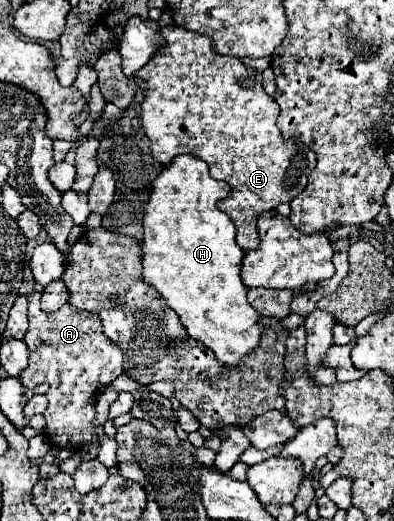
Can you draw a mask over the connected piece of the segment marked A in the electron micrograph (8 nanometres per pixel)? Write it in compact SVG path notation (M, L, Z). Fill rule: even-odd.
M36 291L28 295L28 319L30 327L24 341L30 349L30 365L20 375L20 381L30 389L48 381L50 405L44 411L46 437L54 447L76 453L82 449L82 443L98 437L92 423L96 397L100 387L122 375L122 351L102 333L98 315L76 309L70 303L54 313L44 313L40 309L40 293Z

